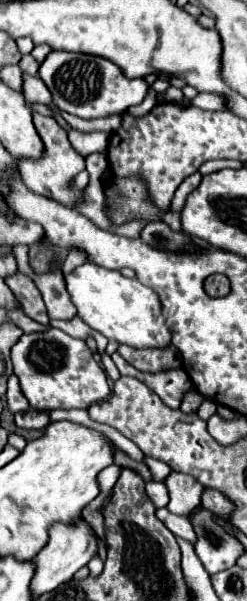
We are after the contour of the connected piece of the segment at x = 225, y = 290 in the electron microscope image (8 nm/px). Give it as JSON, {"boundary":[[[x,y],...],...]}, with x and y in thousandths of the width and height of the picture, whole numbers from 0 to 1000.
{"boundary":[[[870,456],[830,466],[826,481],[854,494],[903,494],[931,486],[931,473],[915,459]]]}

